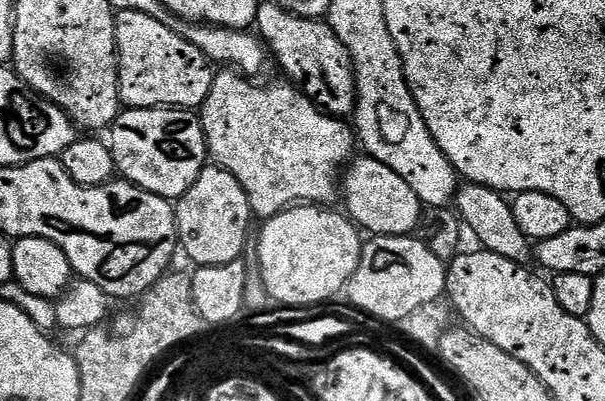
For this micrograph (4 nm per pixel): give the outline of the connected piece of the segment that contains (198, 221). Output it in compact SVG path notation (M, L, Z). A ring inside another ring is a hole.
M204 166L201 176L174 203L175 219L179 229L179 245L195 261L196 267L220 266L238 262L244 257L247 233L251 230L253 215L245 188L221 166Z

